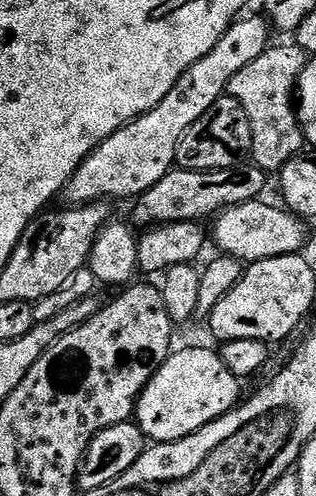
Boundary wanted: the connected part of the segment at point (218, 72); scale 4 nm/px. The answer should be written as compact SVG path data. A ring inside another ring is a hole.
M242 16L230 26L228 32L208 54L201 58L168 92L156 108L142 114L135 122L120 128L99 145L78 166L78 171L66 186L64 198L74 206L91 202L106 202L110 198L137 199L153 188L160 179L175 169L180 140L229 91L232 76L252 60L256 60L271 45L272 27L265 17Z

